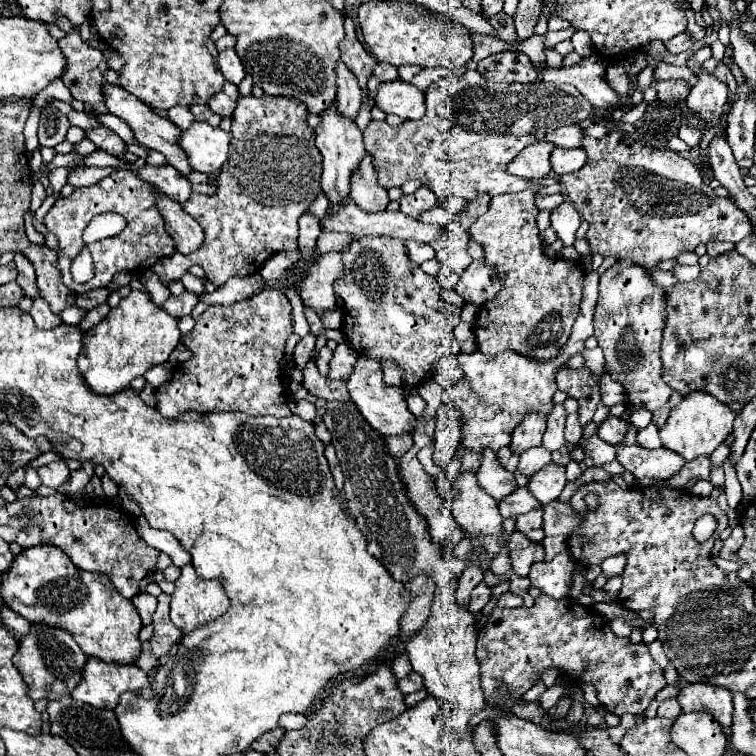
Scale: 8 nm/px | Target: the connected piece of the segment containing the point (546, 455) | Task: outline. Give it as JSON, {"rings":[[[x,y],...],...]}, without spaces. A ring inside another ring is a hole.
{"rings":[[[532,447],[528,451],[524,451],[520,455],[520,463],[518,463],[518,471],[526,477],[532,477],[538,469],[542,469],[544,465],[548,465],[550,459],[550,451],[544,447]]]}

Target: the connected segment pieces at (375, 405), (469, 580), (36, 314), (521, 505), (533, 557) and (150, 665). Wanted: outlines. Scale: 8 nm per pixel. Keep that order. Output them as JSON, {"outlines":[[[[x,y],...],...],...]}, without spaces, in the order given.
{"outlines":[[[[360,357],[350,379],[348,379],[348,391],[364,419],[370,423],[374,431],[378,431],[382,437],[386,435],[408,435],[416,427],[416,417],[408,411],[406,401],[404,401],[404,389],[402,387],[390,387],[382,381],[382,367],[368,359]]],[[[468,565],[460,579],[458,579],[458,589],[456,589],[456,599],[460,605],[468,605],[470,601],[470,591],[484,579],[484,571],[480,565]]],[[[38,297],[36,301],[34,301],[34,305],[32,305],[32,309],[30,309],[30,315],[32,315],[32,319],[36,321],[36,325],[40,327],[40,329],[52,329],[52,327],[56,327],[56,325],[60,325],[60,317],[56,317],[56,313],[52,313],[52,309],[50,309],[50,305],[42,299],[42,297]]],[[[518,487],[512,495],[502,499],[498,503],[498,507],[500,507],[500,515],[504,519],[518,517],[522,513],[530,513],[532,509],[542,509],[542,505],[532,497],[532,493],[528,493],[526,487]]],[[[514,531],[510,535],[508,551],[510,551],[512,571],[516,575],[520,575],[520,577],[528,575],[528,569],[532,567],[532,563],[544,561],[544,547],[542,547],[542,543],[532,543],[518,531]]],[[[146,647],[146,649],[142,651],[142,655],[138,657],[138,661],[136,661],[136,665],[138,665],[138,667],[142,667],[142,669],[144,669],[146,673],[148,673],[148,671],[152,671],[152,669],[156,669],[156,665],[158,665],[158,659],[156,659],[156,657],[154,657],[154,655],[150,653],[150,649]]]]}

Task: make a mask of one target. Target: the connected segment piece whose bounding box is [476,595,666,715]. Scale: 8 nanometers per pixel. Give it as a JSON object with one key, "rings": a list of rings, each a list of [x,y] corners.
{"rings":[[[538,595],[536,603],[530,609],[496,607],[478,635],[476,657],[480,661],[480,679],[486,697],[490,697],[500,683],[504,683],[514,697],[522,697],[532,685],[536,685],[536,681],[540,681],[542,669],[560,667],[566,675],[570,675],[578,683],[596,685],[598,701],[606,711],[616,715],[626,715],[626,713],[644,713],[650,701],[656,697],[656,693],[666,685],[664,671],[660,669],[660,665],[656,665],[644,643],[632,645],[628,639],[616,637],[606,617],[598,615],[594,609],[582,607],[576,599],[570,597],[558,601],[548,595]]]}

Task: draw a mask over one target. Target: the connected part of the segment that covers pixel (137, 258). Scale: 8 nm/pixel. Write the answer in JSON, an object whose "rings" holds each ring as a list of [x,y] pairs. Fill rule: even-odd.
{"rings":[[[122,169],[112,173],[110,177],[102,179],[98,185],[80,187],[70,197],[58,199],[54,203],[54,207],[46,213],[44,227],[48,231],[56,233],[60,239],[60,251],[58,251],[60,263],[58,263],[58,267],[60,267],[64,285],[68,285],[74,293],[86,293],[90,289],[106,287],[110,283],[110,279],[120,271],[150,269],[158,259],[172,255],[174,253],[174,241],[166,233],[164,219],[160,217],[160,213],[156,211],[154,205],[156,205],[156,195],[152,193],[150,183],[142,181],[136,173],[122,171]],[[108,211],[120,213],[126,219],[126,227],[116,237],[108,237],[108,239],[102,239],[102,241],[88,245],[92,259],[94,259],[94,277],[88,283],[78,285],[78,283],[74,283],[74,279],[70,275],[70,261],[84,247],[82,231],[92,221],[92,217],[96,217],[100,213],[108,213]]]}

